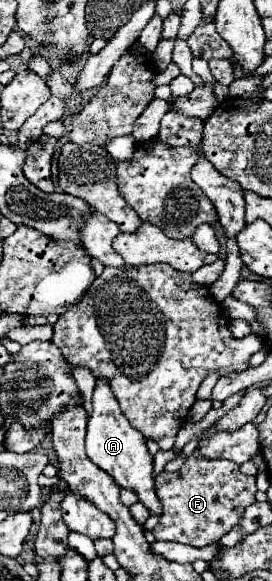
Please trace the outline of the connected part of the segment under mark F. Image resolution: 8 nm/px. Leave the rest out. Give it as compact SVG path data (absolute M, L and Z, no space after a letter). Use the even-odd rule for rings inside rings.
M195 449L183 467L175 473L161 473L155 477L157 497L163 505L159 525L153 529L159 541L177 541L191 547L205 547L217 543L243 517L245 507L255 503L255 477L243 475L237 463L225 459L205 459Z

